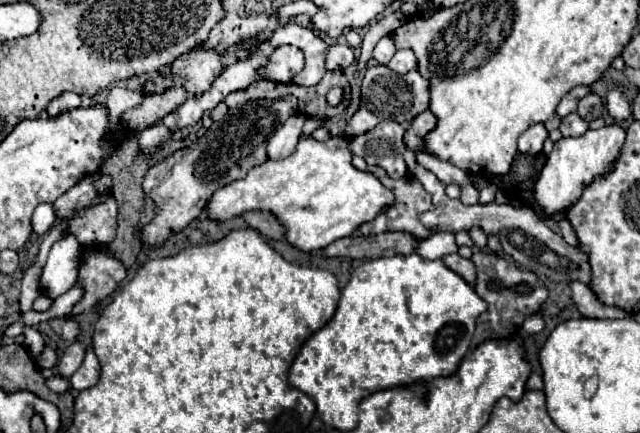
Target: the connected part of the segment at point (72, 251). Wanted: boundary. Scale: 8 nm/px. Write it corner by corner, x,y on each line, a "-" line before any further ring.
67,233
65,239
59,239
51,247
47,265
43,267
43,275
41,275
41,289
47,297
55,299
75,285
77,269
81,261
79,253
81,253
81,245
71,233

